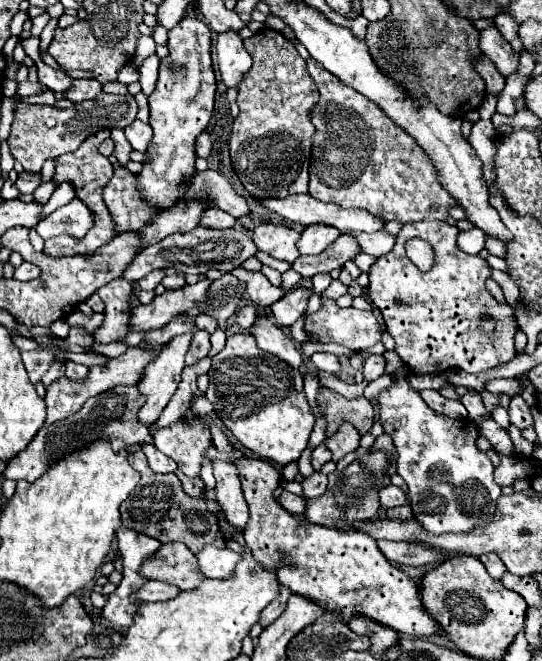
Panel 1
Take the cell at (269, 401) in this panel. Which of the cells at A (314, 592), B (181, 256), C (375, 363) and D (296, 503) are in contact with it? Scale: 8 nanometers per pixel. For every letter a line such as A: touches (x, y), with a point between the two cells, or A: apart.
A: touches (267, 461)
B: apart
C: apart
D: apart

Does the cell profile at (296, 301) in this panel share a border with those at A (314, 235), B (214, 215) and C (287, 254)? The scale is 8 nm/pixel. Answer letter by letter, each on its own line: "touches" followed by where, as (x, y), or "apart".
A: apart
B: apart
C: apart

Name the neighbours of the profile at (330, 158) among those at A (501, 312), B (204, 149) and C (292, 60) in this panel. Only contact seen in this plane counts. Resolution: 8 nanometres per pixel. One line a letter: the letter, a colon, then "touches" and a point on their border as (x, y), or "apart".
A: touches (424, 219)
B: apart
C: touches (311, 123)

